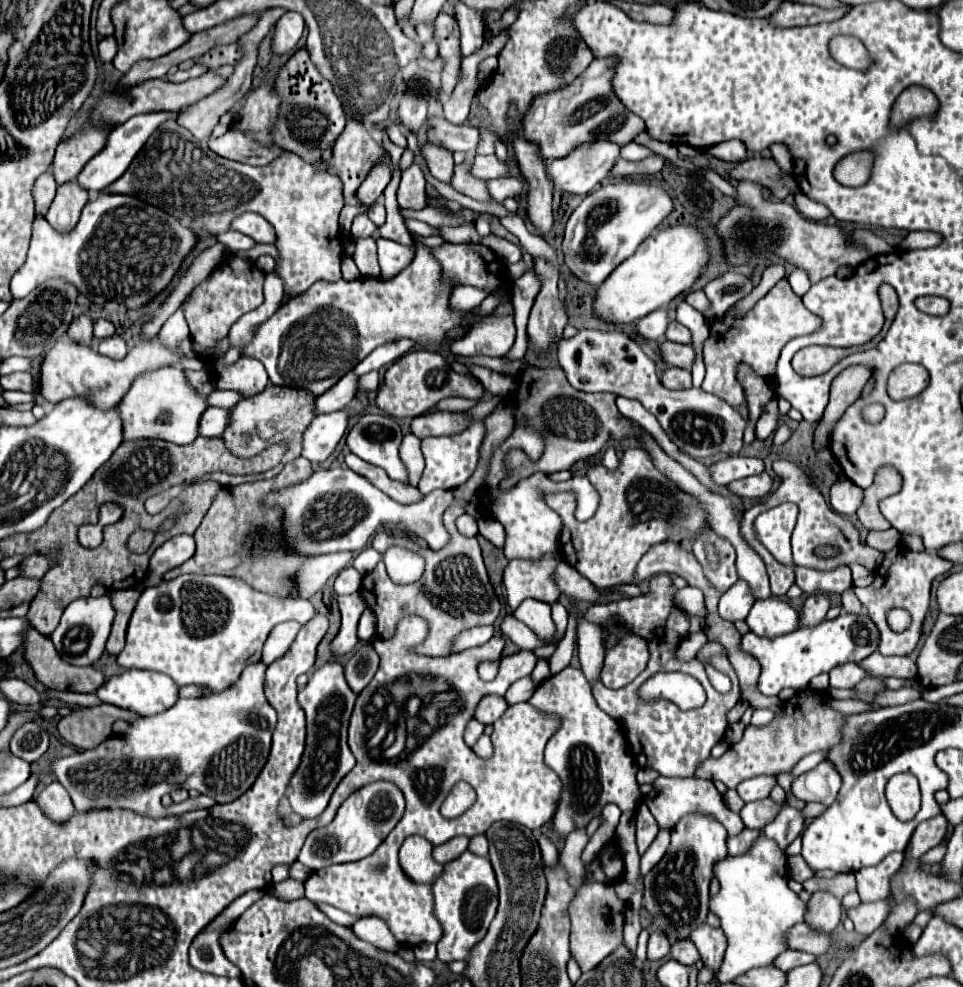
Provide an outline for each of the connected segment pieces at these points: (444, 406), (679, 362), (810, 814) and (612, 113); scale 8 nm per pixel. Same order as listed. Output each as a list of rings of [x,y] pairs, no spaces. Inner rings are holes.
[[[450,397],[444,400],[441,400],[434,408],[428,410],[424,415],[429,414],[430,412],[436,412],[438,410],[444,410],[449,412],[463,412],[474,407],[479,400],[469,400],[459,397]]]
[[[668,340],[660,346],[660,356],[666,364],[678,366],[678,368],[688,368],[688,370],[694,366],[694,360],[696,360],[696,352],[692,346],[674,344]]]
[[[810,802],[810,804],[806,804],[806,806],[804,806],[804,816],[806,816],[806,820],[810,822],[810,820],[814,820],[816,816],[824,814],[826,810],[828,810],[828,806],[818,804],[818,802]]]
[[[614,56],[592,60],[590,68],[580,74],[574,84],[564,88],[564,92],[550,92],[548,96],[542,96],[528,110],[528,116],[524,118],[524,132],[528,140],[536,140],[536,144],[540,144],[544,158],[564,158],[576,146],[592,140],[612,140],[624,146],[632,142],[636,134],[646,130],[644,120],[626,112],[626,106],[612,90],[612,72],[616,64],[618,60]]]

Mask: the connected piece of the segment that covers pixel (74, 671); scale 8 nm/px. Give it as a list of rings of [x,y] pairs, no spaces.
[[[34,628],[28,630],[26,642],[26,660],[34,668],[36,678],[52,688],[52,690],[70,690],[70,692],[96,692],[104,676],[100,672],[84,672],[80,666],[64,664],[56,648],[52,646],[52,640],[36,632]]]

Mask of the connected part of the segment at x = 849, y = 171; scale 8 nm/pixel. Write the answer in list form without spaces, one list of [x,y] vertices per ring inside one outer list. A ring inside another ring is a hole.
[[[870,150],[848,154],[836,164],[836,180],[844,186],[864,186],[872,176],[872,162],[874,154]]]

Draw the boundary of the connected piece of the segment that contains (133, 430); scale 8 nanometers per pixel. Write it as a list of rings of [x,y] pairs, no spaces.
[[[160,366],[140,374],[120,402],[124,418],[124,440],[160,438],[174,444],[190,444],[198,436],[200,418],[208,408],[208,396],[200,394],[180,366]]]

